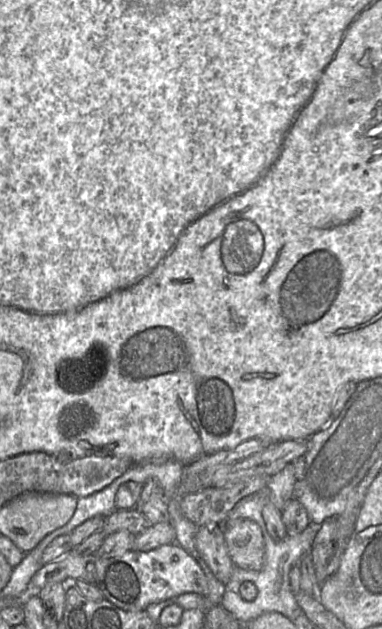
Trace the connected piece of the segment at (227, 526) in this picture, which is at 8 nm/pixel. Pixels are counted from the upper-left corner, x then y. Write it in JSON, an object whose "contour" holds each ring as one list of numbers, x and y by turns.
{"contour":[[226,519,221,526,234,565,246,570,260,570,265,563,262,527,249,519]]}

